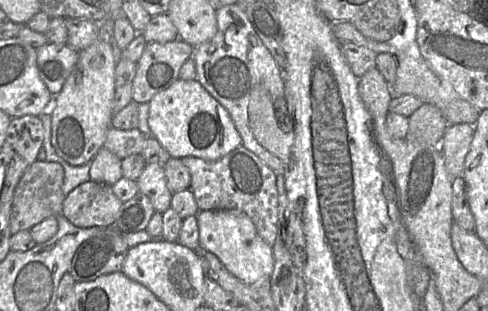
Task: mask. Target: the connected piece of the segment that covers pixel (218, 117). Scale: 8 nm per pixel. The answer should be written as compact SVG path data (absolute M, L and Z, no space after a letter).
M177 79L148 103L151 134L172 158L198 157L216 161L242 145L228 111L196 79Z

